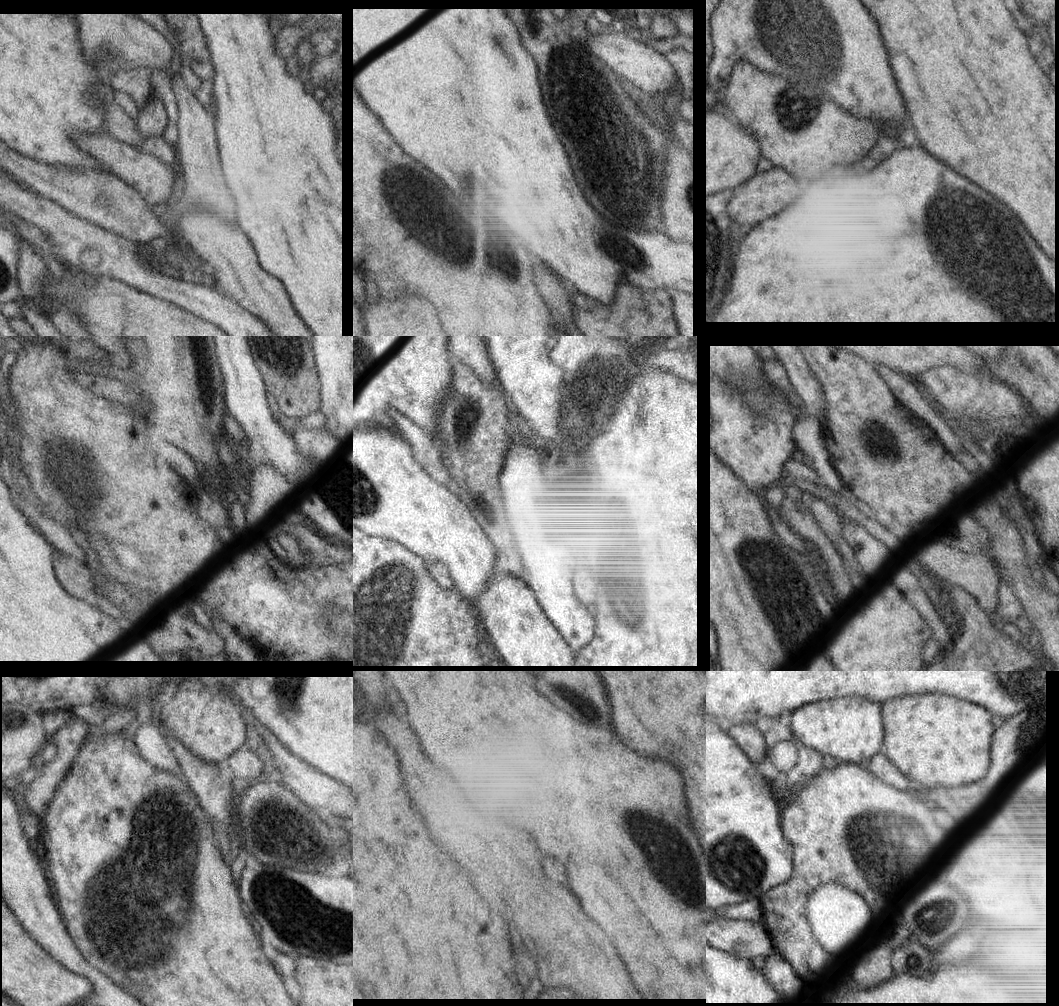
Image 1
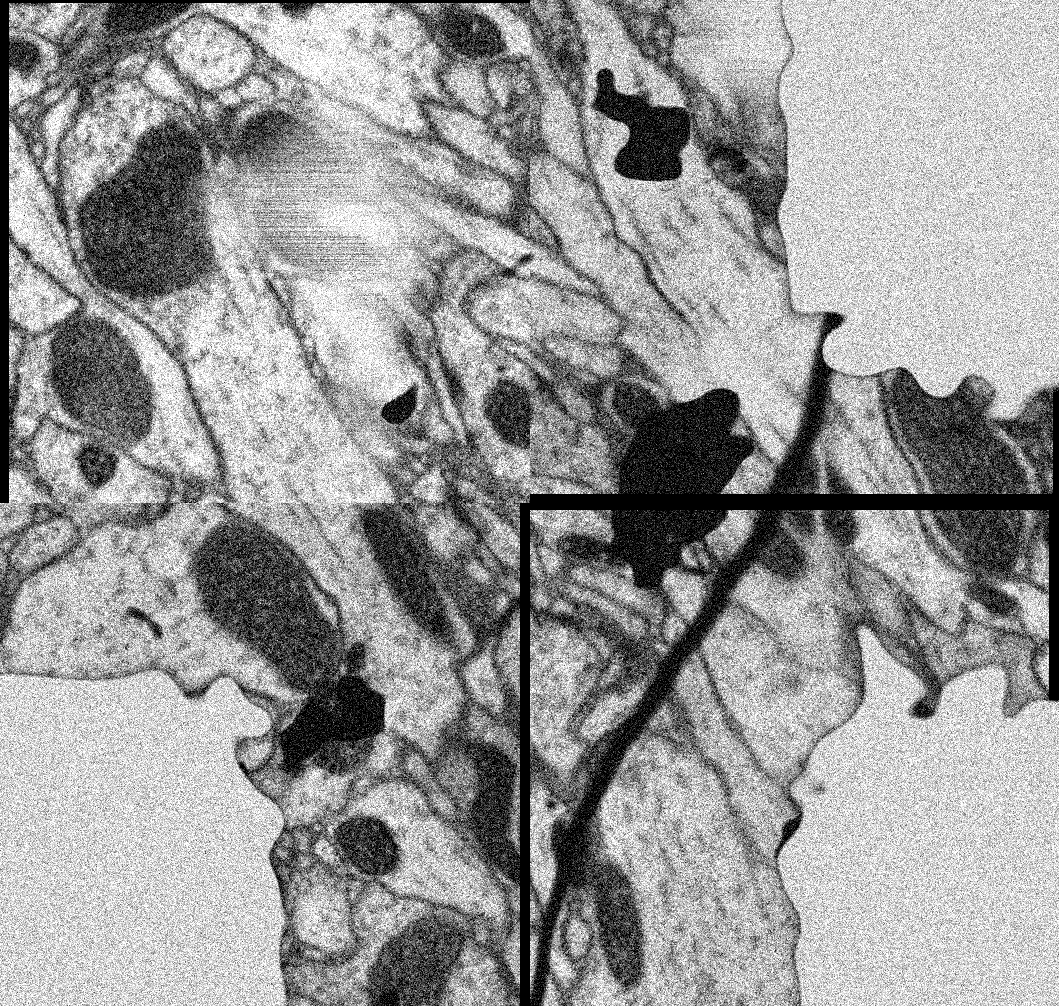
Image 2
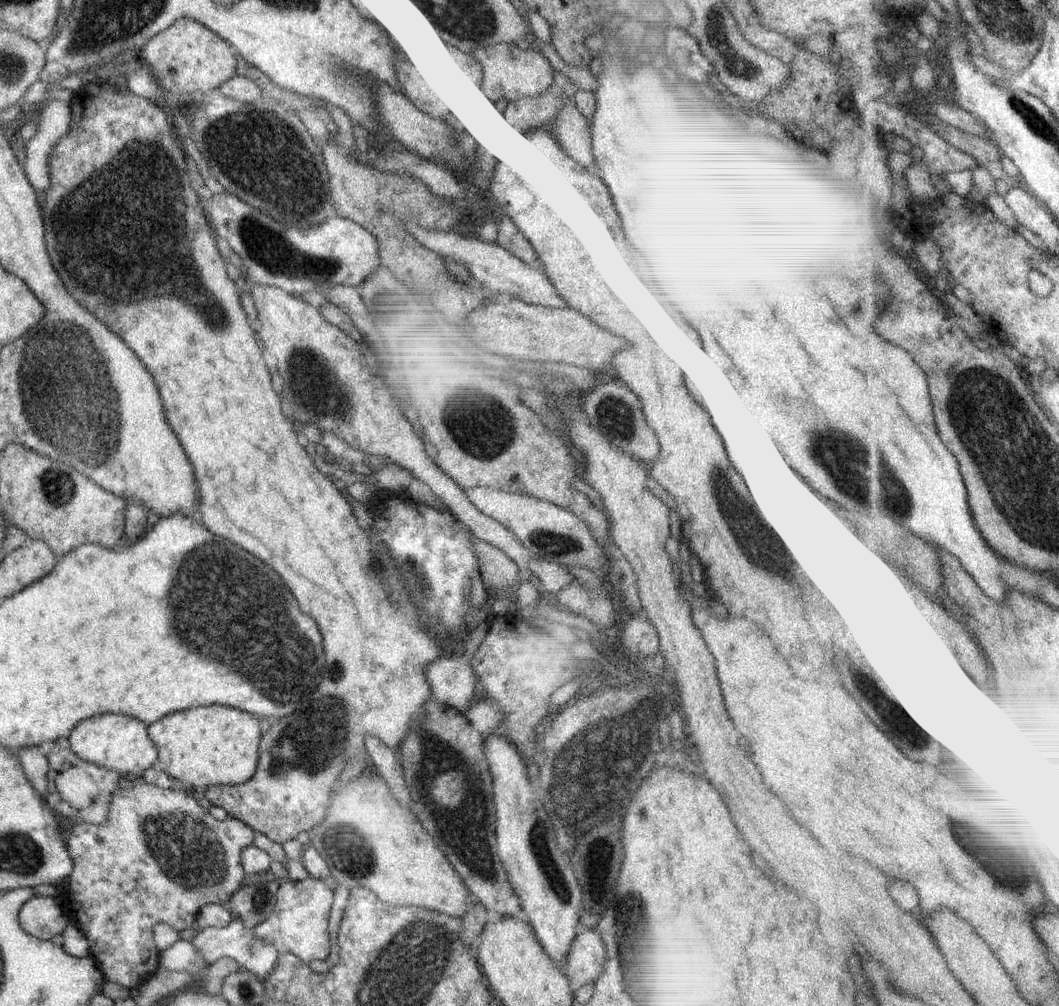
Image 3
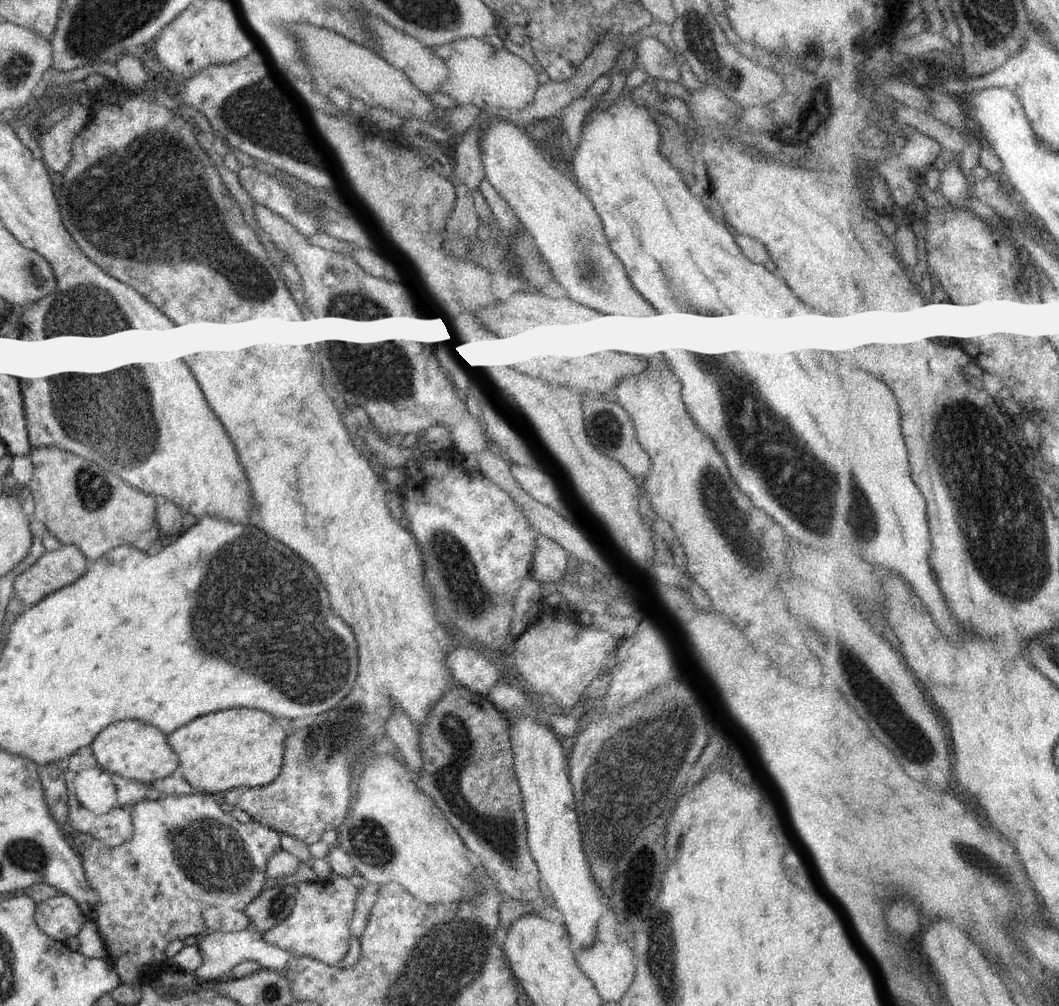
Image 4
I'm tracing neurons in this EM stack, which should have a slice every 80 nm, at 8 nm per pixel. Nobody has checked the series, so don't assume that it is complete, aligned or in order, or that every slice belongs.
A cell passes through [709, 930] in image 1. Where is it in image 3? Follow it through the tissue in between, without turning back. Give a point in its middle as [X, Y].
[45, 917]

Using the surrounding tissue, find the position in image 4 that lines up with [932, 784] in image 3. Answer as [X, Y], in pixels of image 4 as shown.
[939, 803]

